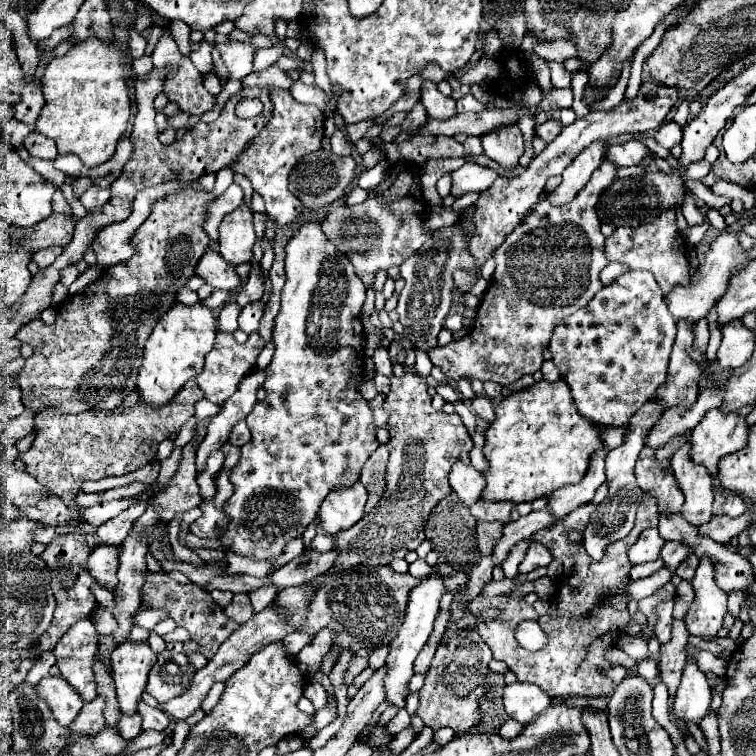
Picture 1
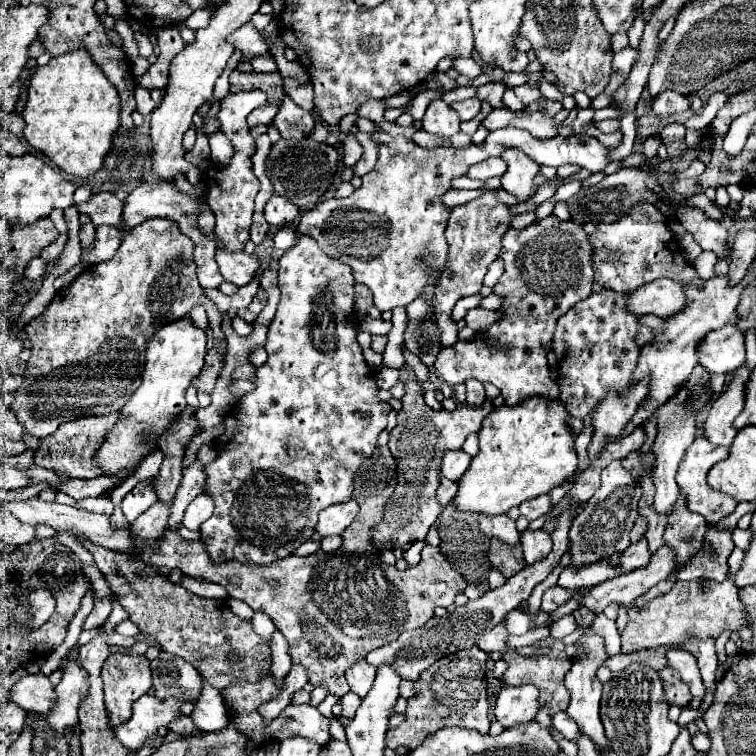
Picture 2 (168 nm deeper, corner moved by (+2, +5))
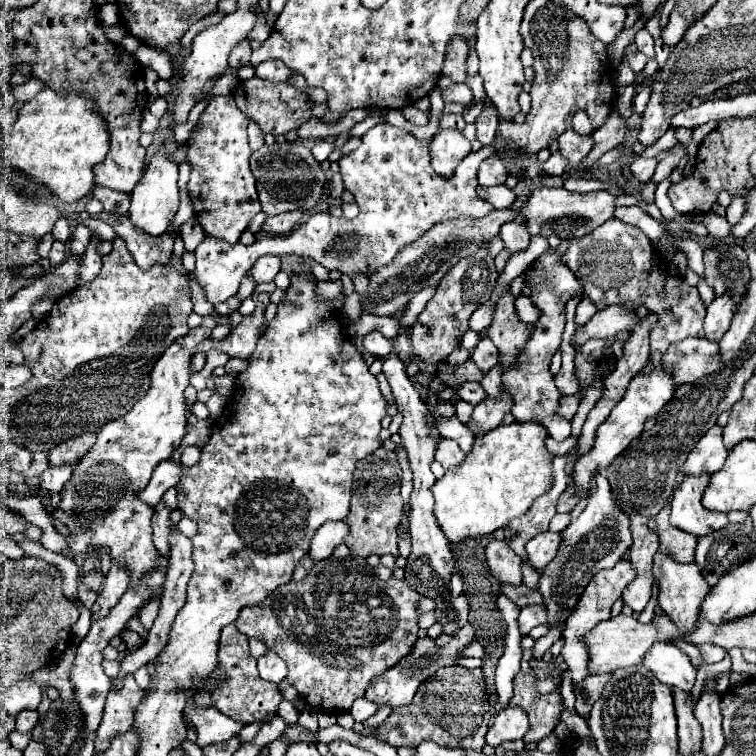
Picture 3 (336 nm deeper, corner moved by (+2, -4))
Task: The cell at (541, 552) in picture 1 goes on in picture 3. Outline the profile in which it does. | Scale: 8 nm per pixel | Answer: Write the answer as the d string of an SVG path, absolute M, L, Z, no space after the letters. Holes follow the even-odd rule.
M542 532L534 536L526 544L526 554L528 554L530 564L540 572L546 566L546 562L550 562L556 556L560 542L562 542L562 536L554 532Z

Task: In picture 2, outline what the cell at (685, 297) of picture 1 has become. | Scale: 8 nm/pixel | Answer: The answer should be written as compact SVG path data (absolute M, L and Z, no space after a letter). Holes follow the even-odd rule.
M656 279L638 287L630 301L628 309L636 315L654 313L658 317L674 317L686 307L686 285L670 279Z

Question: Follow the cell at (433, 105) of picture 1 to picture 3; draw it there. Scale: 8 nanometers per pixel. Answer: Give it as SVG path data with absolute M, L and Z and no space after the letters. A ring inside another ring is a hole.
M458 130L438 132L432 138L430 148L432 148L432 152L430 152L432 168L442 178L452 178L458 162L462 162L462 158L466 158L466 154L470 154L470 150L472 150L470 142Z

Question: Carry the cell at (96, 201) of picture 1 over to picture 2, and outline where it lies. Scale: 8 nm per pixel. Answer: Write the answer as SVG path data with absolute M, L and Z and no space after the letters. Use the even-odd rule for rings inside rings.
M110 191L94 193L90 197L90 201L80 203L78 209L80 209L80 213L90 215L90 219L96 227L98 225L118 225L118 227L122 225L122 221L120 221L122 201Z

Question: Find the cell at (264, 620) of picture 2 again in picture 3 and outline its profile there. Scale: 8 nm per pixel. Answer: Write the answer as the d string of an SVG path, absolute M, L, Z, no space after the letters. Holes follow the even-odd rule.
M268 650L262 658L258 658L258 672L262 678L278 684L286 678L286 662L276 652Z

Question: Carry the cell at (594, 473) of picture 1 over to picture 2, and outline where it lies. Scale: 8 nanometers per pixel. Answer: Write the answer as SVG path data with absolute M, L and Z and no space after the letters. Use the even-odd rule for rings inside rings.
M604 289L600 293L592 293L588 299L580 301L566 315L562 315L554 331L552 351L560 357L560 401L568 407L570 415L588 415L594 425L594 441L588 445L590 465L600 457L610 439L620 437L622 429L638 411L648 393L650 377L630 385L642 351L636 343L636 335L644 323L640 321L642 317L628 313L626 297L630 297L630 291L614 293L612 289Z

